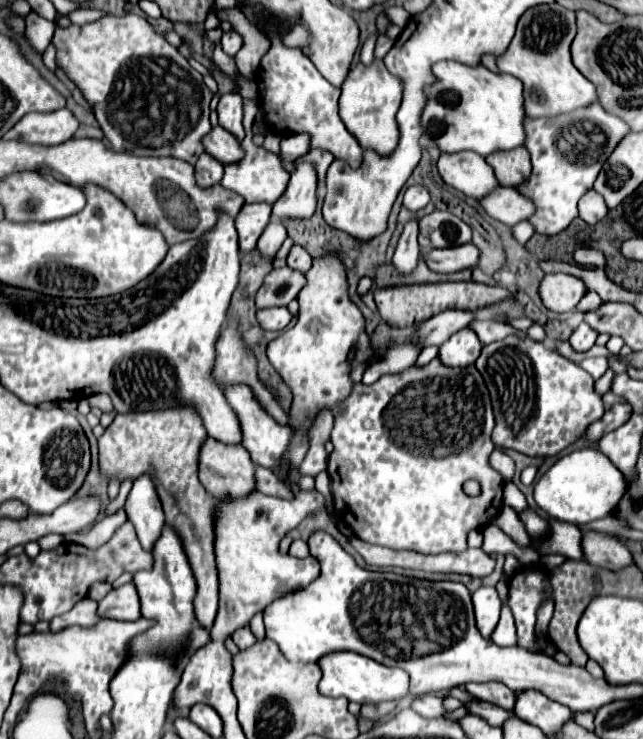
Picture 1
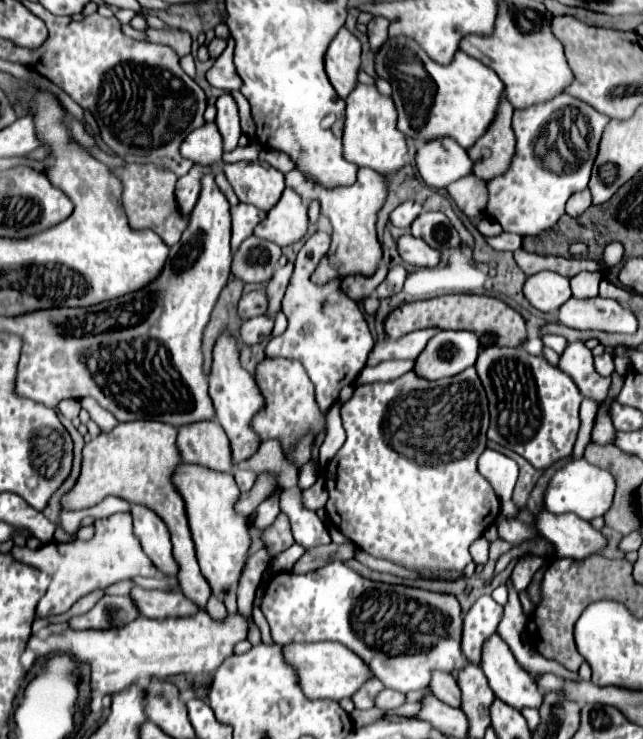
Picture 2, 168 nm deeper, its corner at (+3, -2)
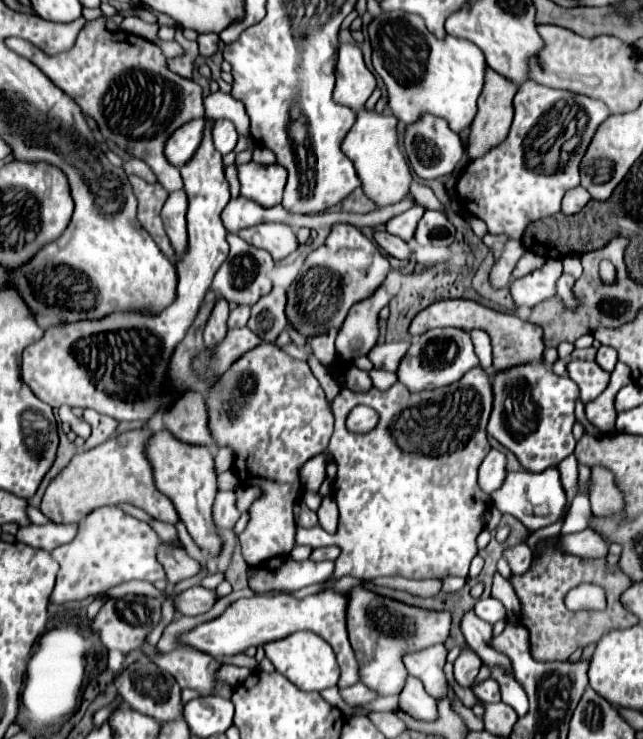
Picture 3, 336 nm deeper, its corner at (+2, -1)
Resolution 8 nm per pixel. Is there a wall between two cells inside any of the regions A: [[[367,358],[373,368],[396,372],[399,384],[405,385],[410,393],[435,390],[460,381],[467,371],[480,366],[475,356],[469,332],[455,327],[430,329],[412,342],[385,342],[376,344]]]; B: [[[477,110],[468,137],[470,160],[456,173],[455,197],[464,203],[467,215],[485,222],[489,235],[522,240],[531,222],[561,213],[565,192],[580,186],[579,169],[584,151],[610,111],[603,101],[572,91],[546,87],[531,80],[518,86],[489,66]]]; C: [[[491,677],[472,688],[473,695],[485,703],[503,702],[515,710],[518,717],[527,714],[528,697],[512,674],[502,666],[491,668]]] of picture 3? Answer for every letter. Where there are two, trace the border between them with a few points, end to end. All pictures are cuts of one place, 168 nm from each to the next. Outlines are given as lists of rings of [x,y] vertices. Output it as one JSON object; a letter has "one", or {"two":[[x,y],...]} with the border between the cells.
{"A":{"two":[[411,342],[398,362],[396,371]]},"B":{"two":[[518,86],[512,98],[513,116],[505,138],[476,159],[470,160]]},"C":{"two":[[491,677],[498,685],[501,701]]}}

